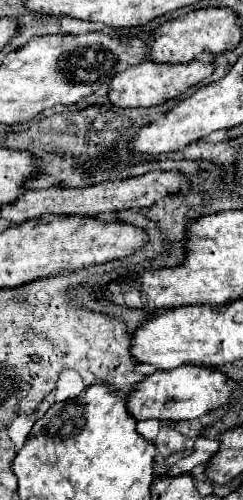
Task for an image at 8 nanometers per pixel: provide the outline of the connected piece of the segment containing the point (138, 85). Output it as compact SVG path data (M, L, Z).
M193 60L187 64L155 64L155 62L141 62L139 66L131 66L125 72L117 74L111 80L111 90L109 90L109 102L121 108L149 108L149 106L159 106L167 100L173 100L187 92L191 86L207 80L215 72L215 66L211 62L203 60Z

